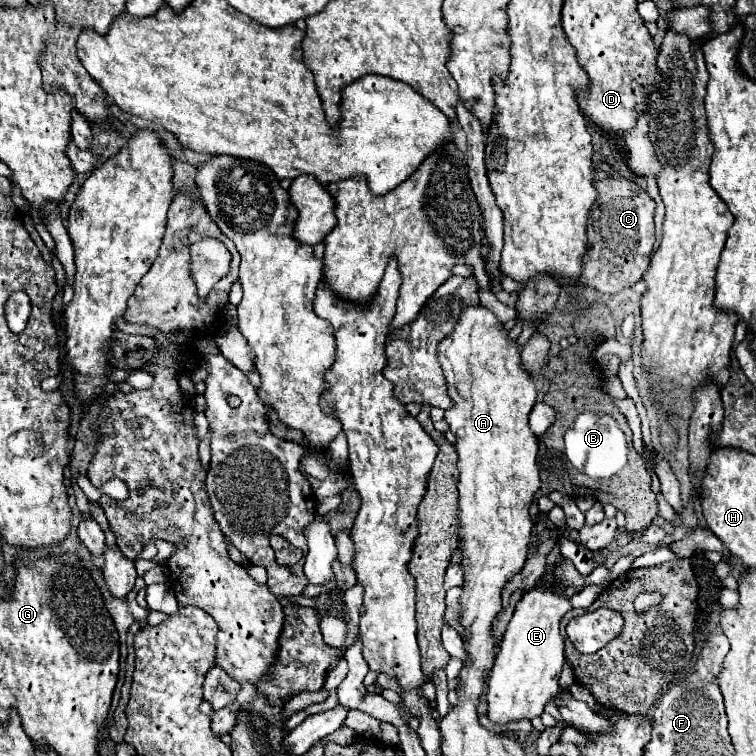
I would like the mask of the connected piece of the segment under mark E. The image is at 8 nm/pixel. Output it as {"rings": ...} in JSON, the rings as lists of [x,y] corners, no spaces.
{"rings":[[[563,558],[557,566],[549,568],[541,576],[541,586],[535,586],[523,594],[517,602],[511,622],[503,634],[503,642],[499,646],[495,666],[487,680],[487,704],[489,704],[489,720],[497,724],[507,724],[511,720],[531,720],[543,714],[543,708],[551,700],[555,692],[559,692],[557,678],[561,674],[561,666],[565,660],[565,642],[559,632],[561,618],[571,610],[571,602],[567,596],[561,596],[557,588],[577,588],[589,584],[605,585],[609,582],[609,570],[598,566],[589,576],[577,572],[571,560]]]}

